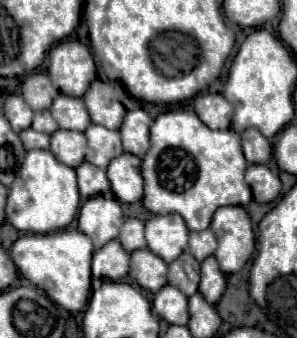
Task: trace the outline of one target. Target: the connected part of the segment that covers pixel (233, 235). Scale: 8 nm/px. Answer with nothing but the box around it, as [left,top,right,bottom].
[210,207,254,275]

